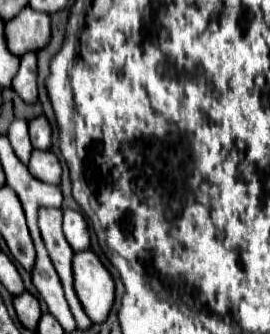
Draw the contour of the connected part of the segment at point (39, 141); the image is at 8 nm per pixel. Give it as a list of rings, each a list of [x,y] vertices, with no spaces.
[[[45,115],[29,121],[29,135],[31,135],[31,143],[35,149],[51,149],[53,129],[51,129],[51,123]]]

